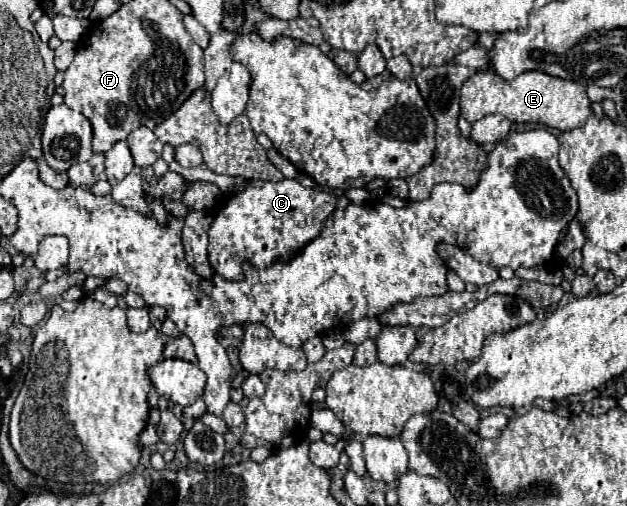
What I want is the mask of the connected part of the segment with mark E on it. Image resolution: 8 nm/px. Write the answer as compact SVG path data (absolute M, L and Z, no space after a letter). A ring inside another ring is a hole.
M481 69L469 77L461 89L461 115L473 123L489 113L501 113L509 121L541 123L559 131L569 131L583 127L593 111L585 87L575 81L551 77L541 71L527 71L513 81L503 81L491 69Z

